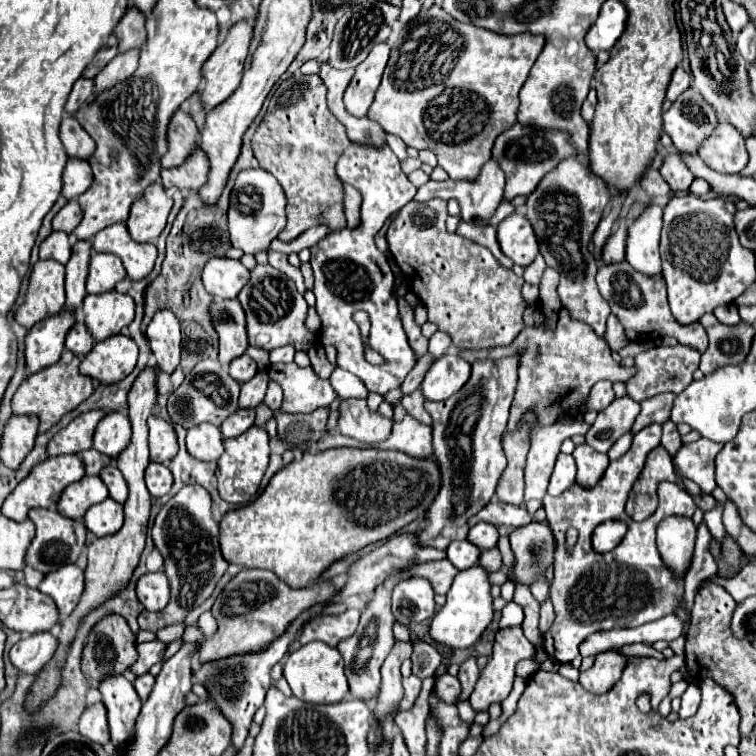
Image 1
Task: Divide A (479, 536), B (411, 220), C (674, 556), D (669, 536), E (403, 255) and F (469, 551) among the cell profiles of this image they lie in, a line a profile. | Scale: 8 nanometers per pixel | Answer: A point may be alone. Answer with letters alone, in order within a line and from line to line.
A
B E
C D
F

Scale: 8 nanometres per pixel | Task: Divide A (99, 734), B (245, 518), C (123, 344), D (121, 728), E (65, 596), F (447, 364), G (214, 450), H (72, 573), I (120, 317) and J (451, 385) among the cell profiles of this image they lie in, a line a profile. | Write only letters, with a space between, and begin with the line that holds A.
A
B
C
D
E H
F J
G
I

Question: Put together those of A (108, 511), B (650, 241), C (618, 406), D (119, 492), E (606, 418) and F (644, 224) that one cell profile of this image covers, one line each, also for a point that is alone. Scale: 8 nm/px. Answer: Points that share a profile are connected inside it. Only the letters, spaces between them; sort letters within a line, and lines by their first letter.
A
B F
C E
D

